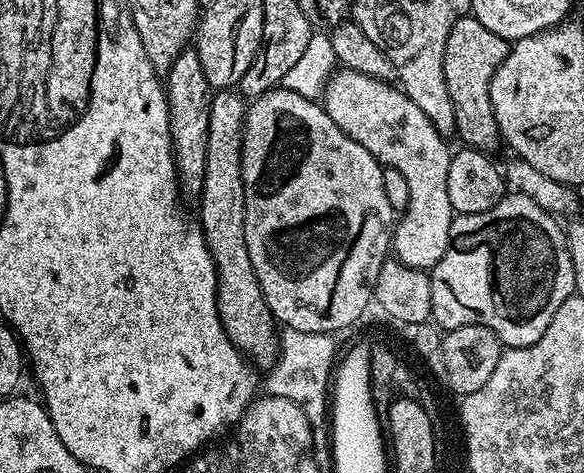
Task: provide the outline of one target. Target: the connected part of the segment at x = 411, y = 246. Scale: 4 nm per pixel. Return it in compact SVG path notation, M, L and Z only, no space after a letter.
M337 69L326 84L322 105L330 120L334 120L334 124L338 124L338 128L342 128L350 140L358 140L358 144L362 144L362 148L366 148L366 152L370 152L370 156L377 158L387 169L397 170L406 176L406 184L410 184L410 200L401 217L404 219L395 223L390 250L401 266L409 270L431 271L438 260L446 256L446 248L452 243L450 224L454 211L446 192L446 176L450 172L453 156L453 151L448 150L449 139L440 135L430 116L426 116L426 112L422 112L422 108L418 108L418 104L414 104L414 100L410 100L410 96L406 96L399 85L374 76L362 76L362 72Z

